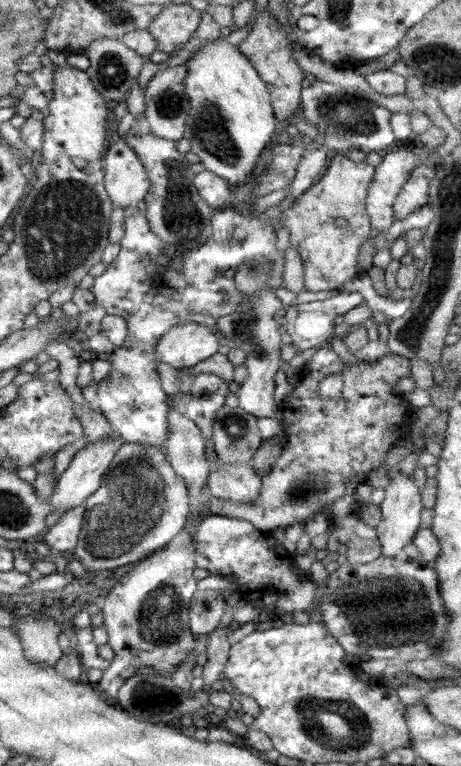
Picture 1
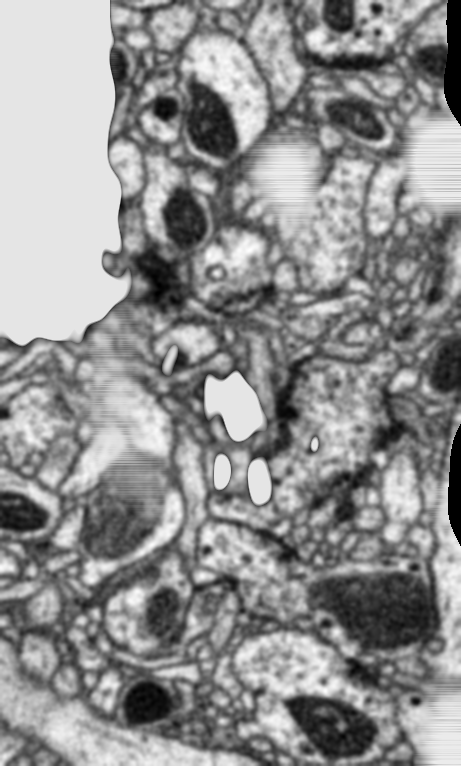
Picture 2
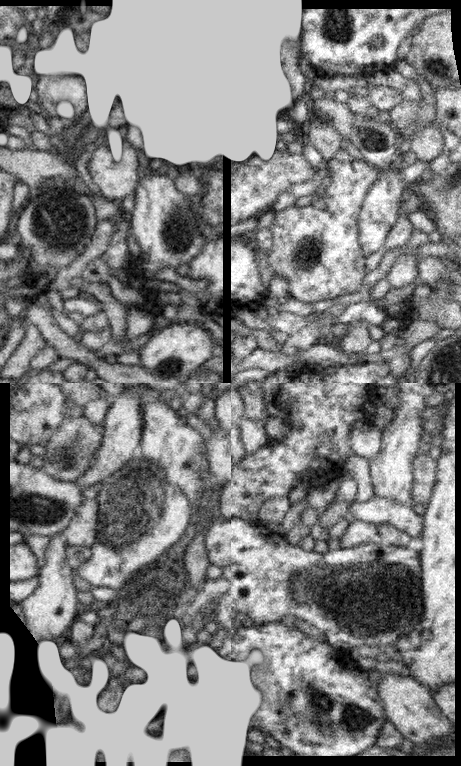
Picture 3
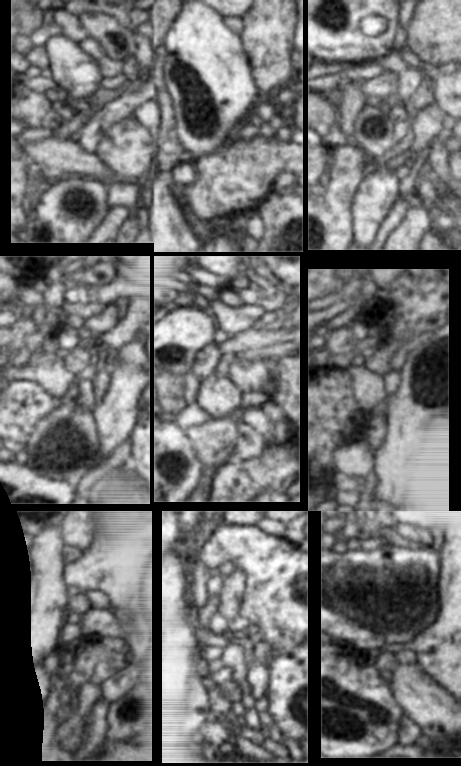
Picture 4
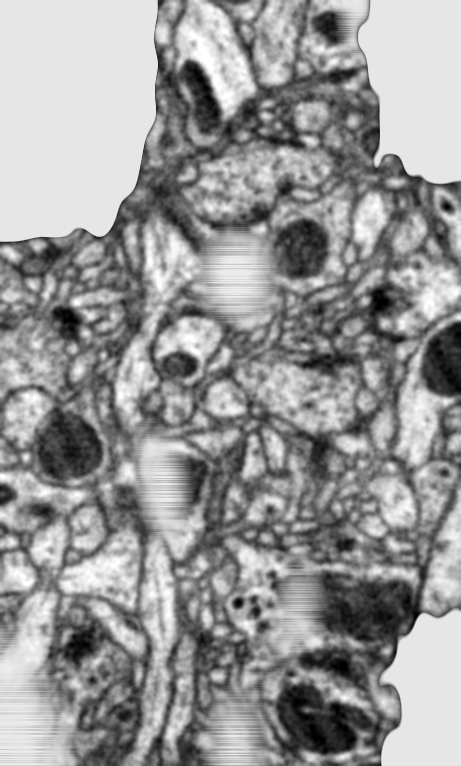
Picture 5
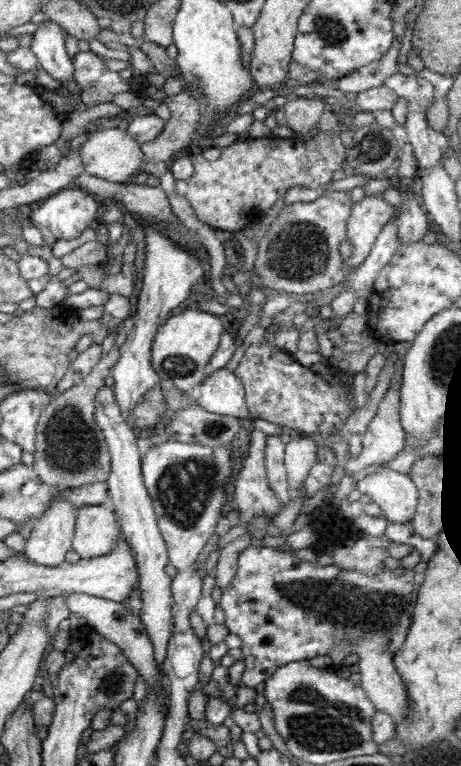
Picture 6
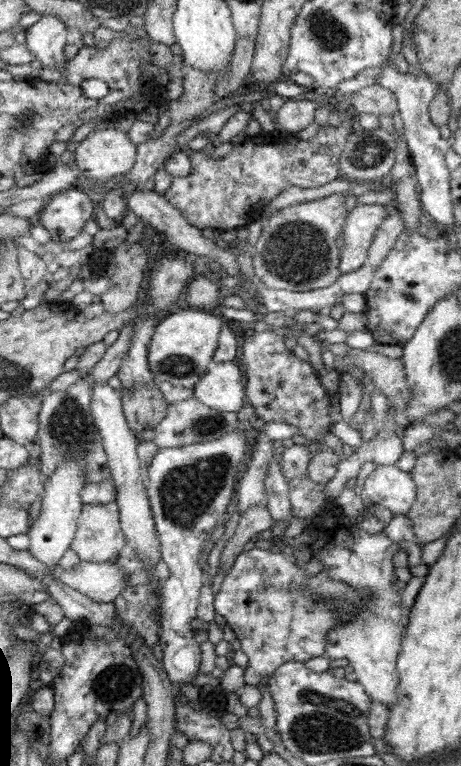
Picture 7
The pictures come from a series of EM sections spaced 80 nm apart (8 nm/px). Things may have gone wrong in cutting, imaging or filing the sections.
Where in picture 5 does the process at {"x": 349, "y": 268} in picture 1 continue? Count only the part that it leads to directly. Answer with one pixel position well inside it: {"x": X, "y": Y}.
{"x": 303, "y": 252}

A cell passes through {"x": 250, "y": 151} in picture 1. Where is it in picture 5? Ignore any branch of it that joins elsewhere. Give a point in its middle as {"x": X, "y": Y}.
{"x": 217, "y": 81}

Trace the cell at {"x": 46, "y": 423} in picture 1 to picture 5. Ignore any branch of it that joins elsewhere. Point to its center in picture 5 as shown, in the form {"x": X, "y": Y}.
{"x": 21, "y": 417}

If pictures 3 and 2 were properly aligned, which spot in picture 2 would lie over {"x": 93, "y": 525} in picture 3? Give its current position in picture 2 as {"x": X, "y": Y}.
{"x": 83, "y": 529}

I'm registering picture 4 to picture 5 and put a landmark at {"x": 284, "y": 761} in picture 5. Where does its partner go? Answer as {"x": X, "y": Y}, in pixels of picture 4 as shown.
{"x": 296, "y": 757}

